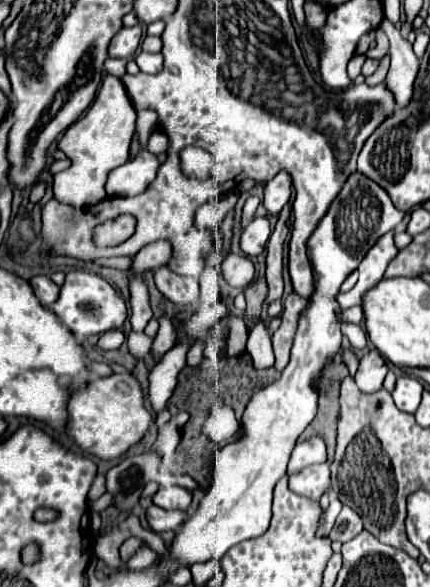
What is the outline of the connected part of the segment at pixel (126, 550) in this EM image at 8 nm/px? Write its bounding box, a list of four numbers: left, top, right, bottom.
[120,537,142,563]

